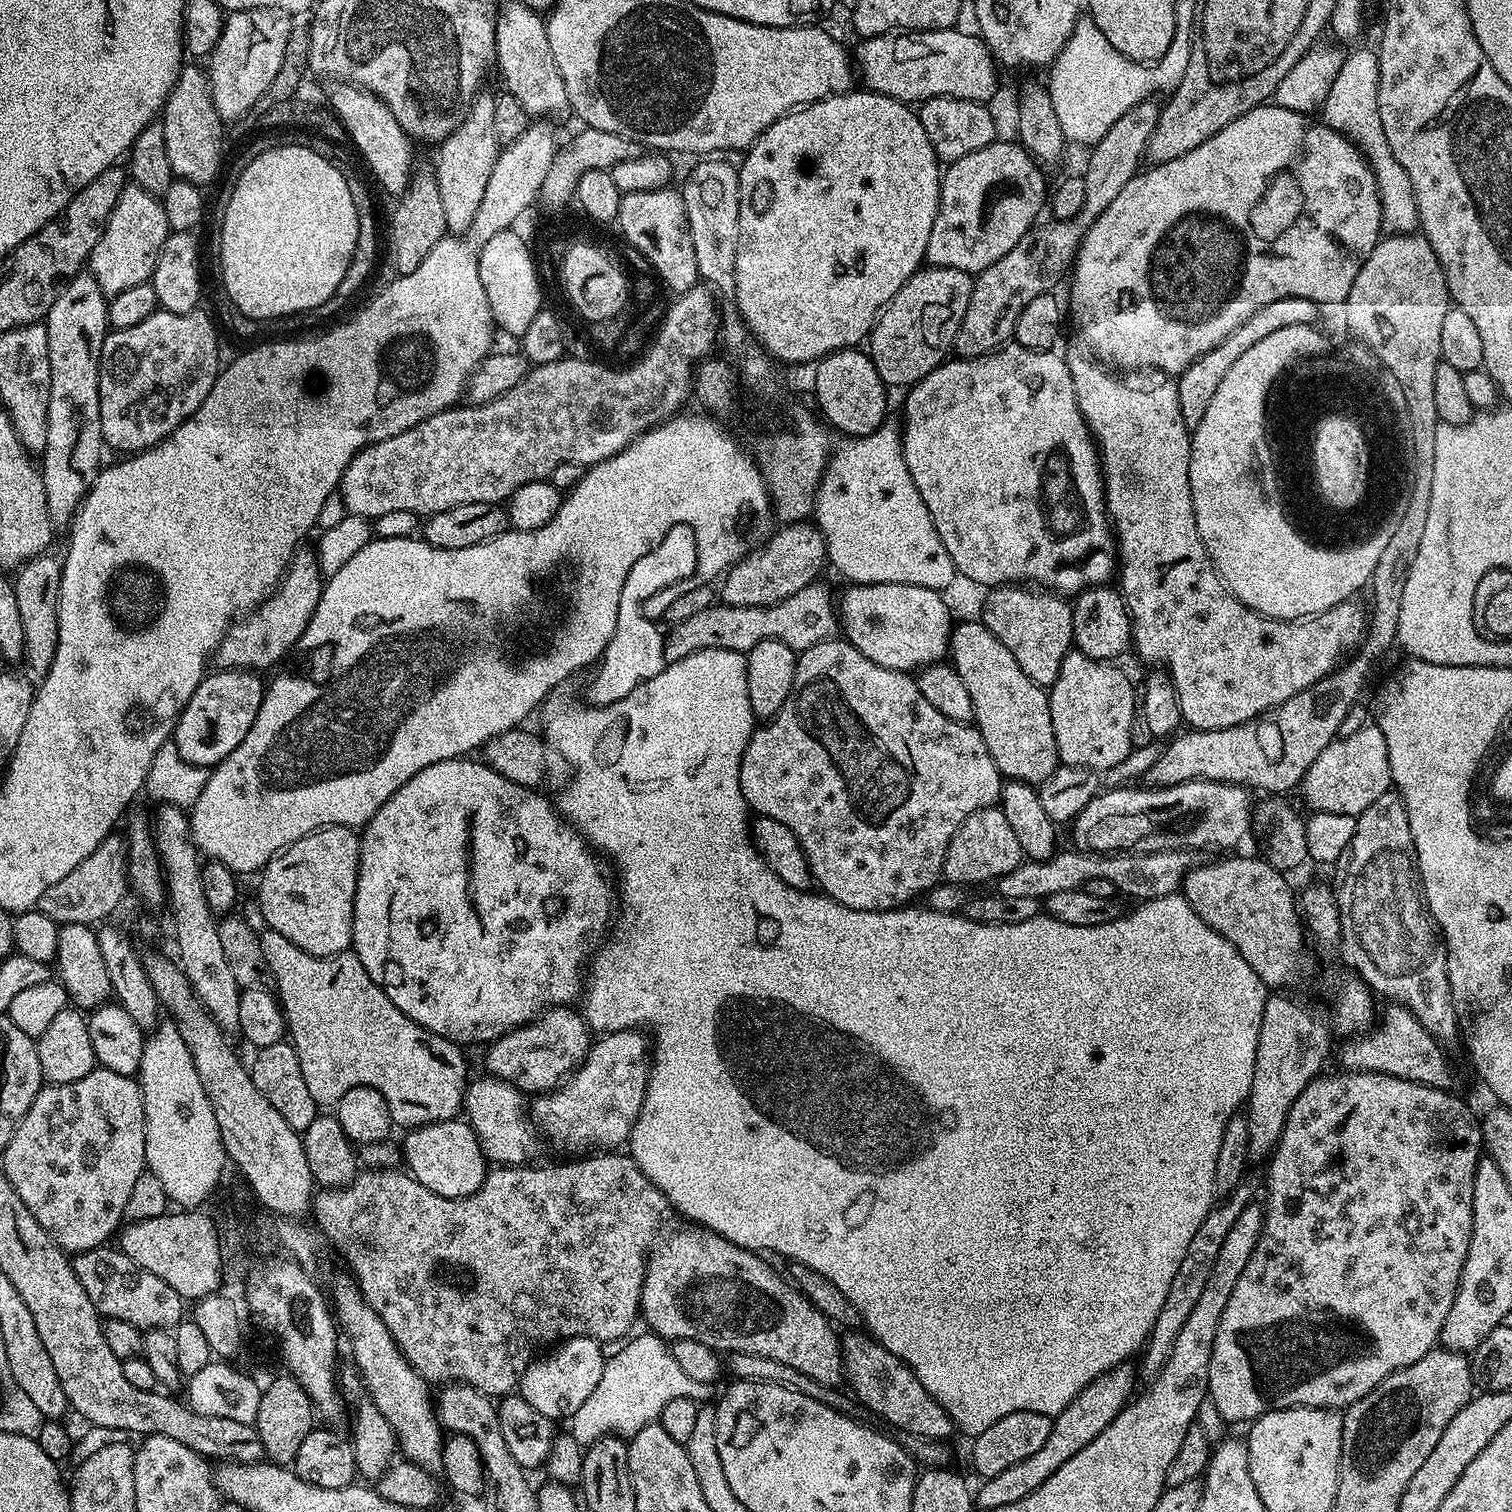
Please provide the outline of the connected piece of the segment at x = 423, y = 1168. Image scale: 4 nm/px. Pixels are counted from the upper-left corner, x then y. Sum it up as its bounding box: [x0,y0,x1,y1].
[402,1119,490,1198]

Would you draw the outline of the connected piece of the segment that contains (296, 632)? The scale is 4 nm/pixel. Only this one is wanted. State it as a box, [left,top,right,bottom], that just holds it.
[214,551,322,670]

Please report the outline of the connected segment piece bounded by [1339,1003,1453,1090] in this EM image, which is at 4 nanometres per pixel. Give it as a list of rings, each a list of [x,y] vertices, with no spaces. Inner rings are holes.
[[[1389,1003],[1388,1009],[1383,1009],[1382,1015],[1379,1017],[1378,1026],[1372,1026],[1363,1034],[1357,1034],[1351,1038],[1345,1039],[1344,1044],[1340,1048],[1340,1064],[1341,1069],[1350,1072],[1381,1072],[1387,1076],[1397,1076],[1398,1078],[1406,1078],[1410,1082],[1418,1082],[1425,1084],[1431,1088],[1451,1089],[1452,1084],[1452,1064],[1448,1061],[1445,1045],[1435,1040],[1428,1031],[1422,1026],[1422,1022],[1418,1022],[1418,1018],[1414,1018],[1414,1014],[1410,1014],[1410,1010],[1406,1010],[1401,1004]]]

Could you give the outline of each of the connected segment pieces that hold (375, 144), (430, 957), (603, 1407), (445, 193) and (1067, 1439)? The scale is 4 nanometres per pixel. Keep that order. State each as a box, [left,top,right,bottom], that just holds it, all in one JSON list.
[[328,83,414,194],[351,758,614,1046],[570,1333,716,1448],[434,95,500,233],[975,1362,1137,1510]]

